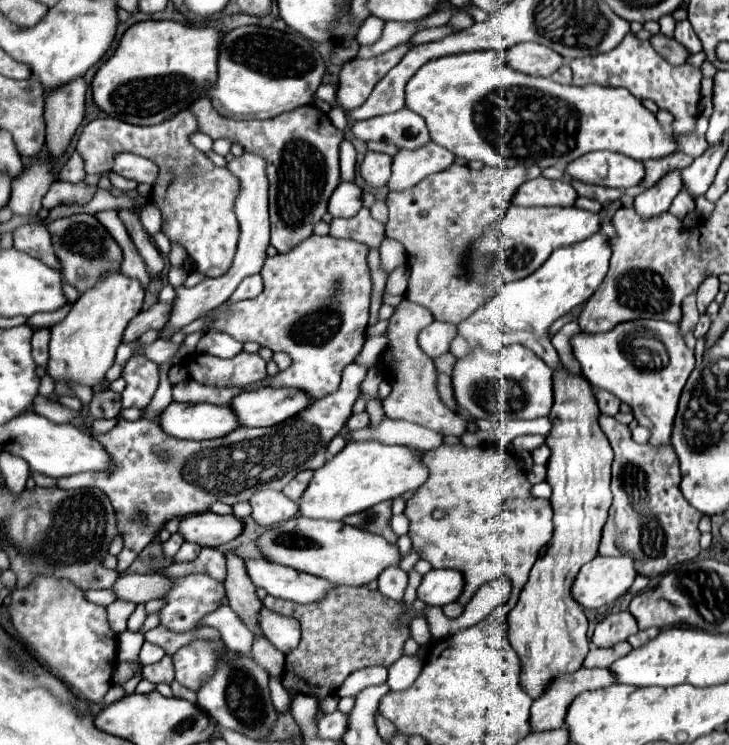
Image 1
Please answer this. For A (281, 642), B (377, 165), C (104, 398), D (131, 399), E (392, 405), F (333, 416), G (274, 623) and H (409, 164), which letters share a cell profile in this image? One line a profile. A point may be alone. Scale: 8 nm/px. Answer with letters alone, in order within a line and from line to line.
A G
B
C
D
E
F
H

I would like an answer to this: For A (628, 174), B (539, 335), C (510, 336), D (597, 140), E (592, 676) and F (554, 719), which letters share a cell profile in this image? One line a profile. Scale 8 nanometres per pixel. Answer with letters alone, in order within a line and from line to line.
A
B C
D
E F

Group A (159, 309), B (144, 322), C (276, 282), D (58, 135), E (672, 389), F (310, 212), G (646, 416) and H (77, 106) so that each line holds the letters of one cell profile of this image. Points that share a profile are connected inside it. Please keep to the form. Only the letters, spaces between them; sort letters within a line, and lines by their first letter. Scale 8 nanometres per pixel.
A B
C
D H
E G
F

